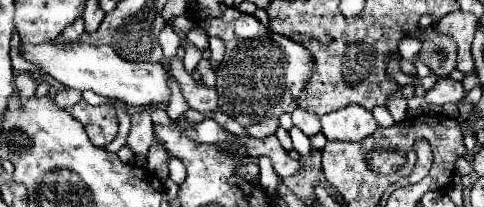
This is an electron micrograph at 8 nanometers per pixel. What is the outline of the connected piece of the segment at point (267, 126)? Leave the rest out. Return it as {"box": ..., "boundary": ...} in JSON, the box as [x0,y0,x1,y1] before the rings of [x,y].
{"box":[247,118,279,138],"boundary":[[[265,118],[265,120],[261,120],[261,122],[253,122],[253,124],[247,128],[247,132],[249,132],[249,136],[253,136],[253,138],[267,138],[267,136],[275,134],[277,126],[279,126],[279,118]]]}

